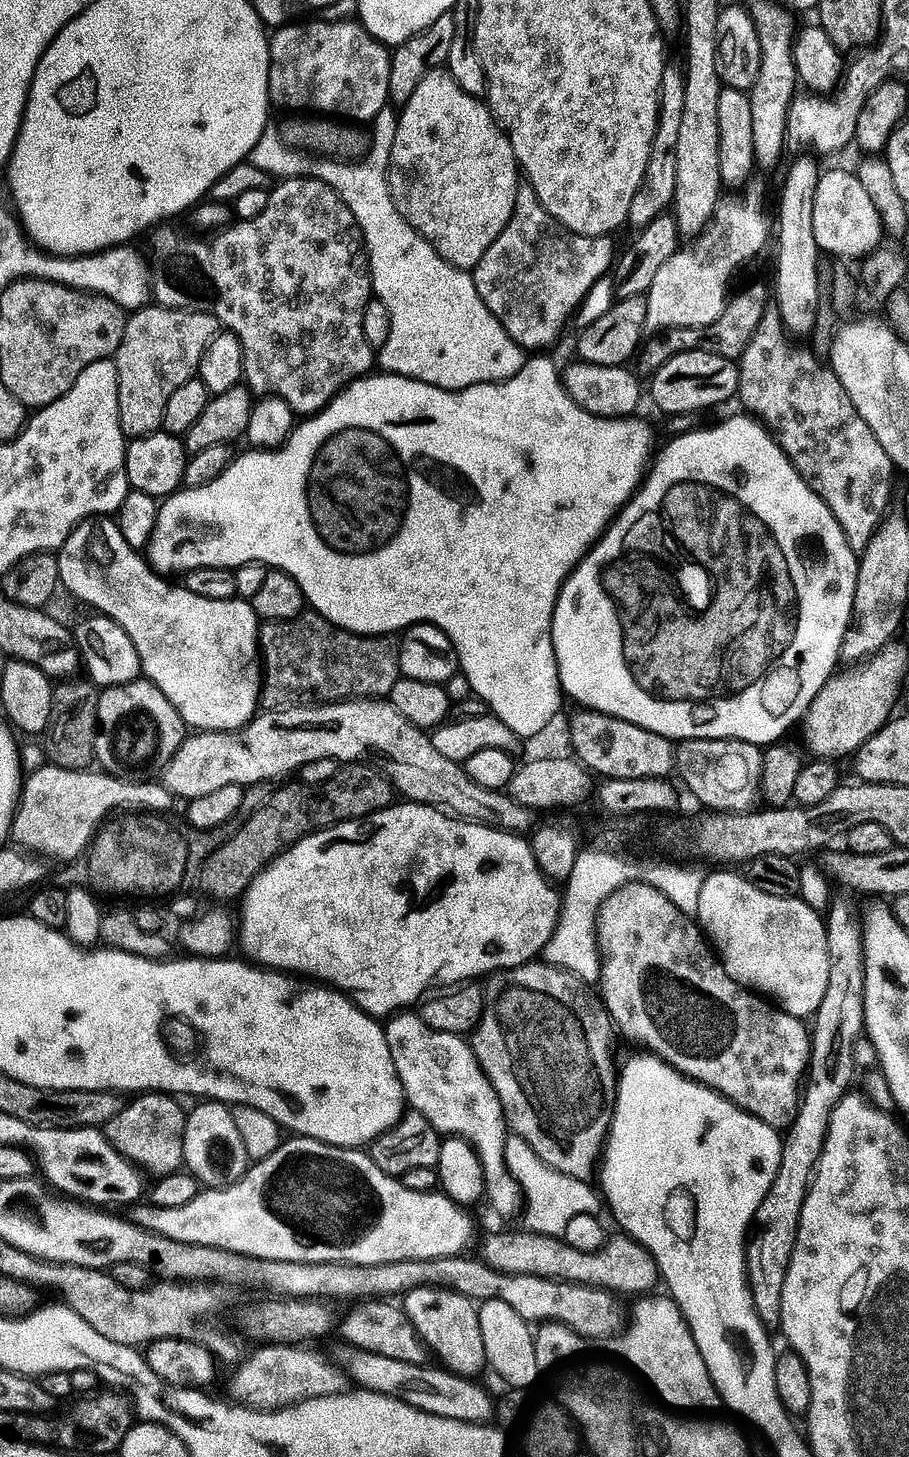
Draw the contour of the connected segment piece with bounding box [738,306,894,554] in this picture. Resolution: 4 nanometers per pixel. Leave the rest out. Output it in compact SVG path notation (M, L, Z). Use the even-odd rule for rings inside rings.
M770 306L758 326L756 336L748 344L743 356L738 360L740 367L739 402L745 404L747 411L755 419L763 422L774 433L784 453L792 460L792 465L813 492L817 492L830 506L836 521L842 526L848 544L857 554L868 552L868 544L875 538L880 525L889 511L888 503L892 500L892 459L882 450L874 430L860 415L848 391L829 367L816 360L811 350L799 352L792 348L789 333L784 327L783 318L776 306Z

